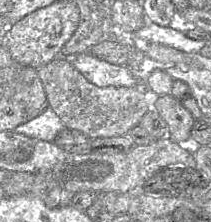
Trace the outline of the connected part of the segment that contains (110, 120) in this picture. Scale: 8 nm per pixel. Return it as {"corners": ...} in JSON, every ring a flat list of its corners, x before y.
{"corners":[[58,57,37,69,44,86,48,106,66,128,78,130,90,139,126,135,153,108,153,96,140,87,97,87,90,83,72,63]]}

